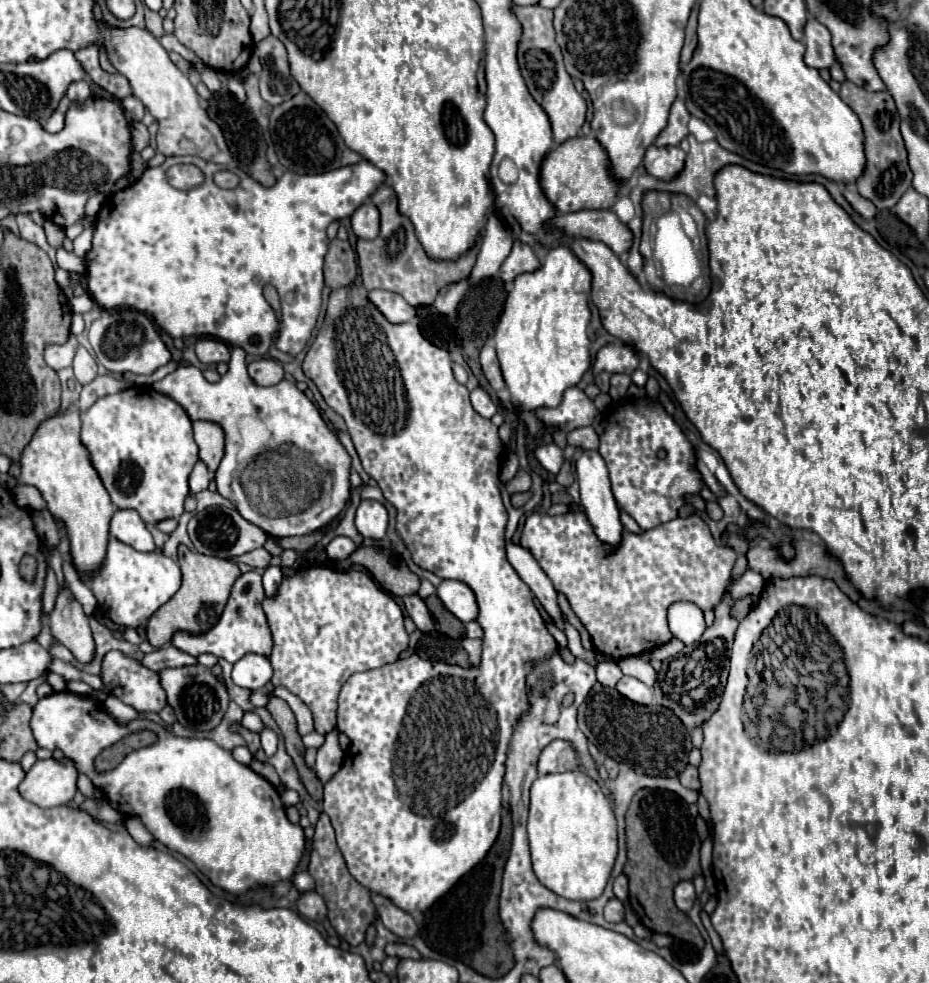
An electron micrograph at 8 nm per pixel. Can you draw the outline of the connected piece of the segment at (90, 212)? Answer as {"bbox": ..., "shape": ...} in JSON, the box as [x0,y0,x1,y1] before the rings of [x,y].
{"bbox":[85,194,105,218],"shape":[[[95,194],[95,196],[91,196],[91,198],[89,198],[87,208],[85,208],[87,218],[95,218],[95,214],[99,212],[99,208],[101,208],[101,204],[103,204],[103,200],[105,200],[105,196],[103,196],[103,194]]]}

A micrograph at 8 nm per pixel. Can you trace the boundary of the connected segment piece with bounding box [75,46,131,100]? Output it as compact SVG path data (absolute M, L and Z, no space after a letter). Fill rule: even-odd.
M87 46L85 50L77 50L75 52L77 60L83 62L85 70L89 72L89 78L95 80L99 86L103 86L109 94L113 94L119 100L123 100L125 96L129 96L131 94L131 86L129 86L127 78L121 76L121 74L107 74L107 72L103 72L101 66L99 66L99 62L97 62L97 58L91 62L91 52L95 52L91 48L97 48L97 46ZM93 64L97 64L97 66L93 66Z

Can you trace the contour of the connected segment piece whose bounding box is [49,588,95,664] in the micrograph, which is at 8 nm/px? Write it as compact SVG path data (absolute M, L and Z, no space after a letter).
M63 588L57 596L55 610L49 616L49 626L53 638L67 646L81 664L89 664L95 658L89 618L67 588Z

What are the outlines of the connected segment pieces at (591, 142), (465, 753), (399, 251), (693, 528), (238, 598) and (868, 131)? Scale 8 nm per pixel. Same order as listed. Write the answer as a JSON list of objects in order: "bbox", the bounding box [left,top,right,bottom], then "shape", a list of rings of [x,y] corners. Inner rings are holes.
[{"bbox":[541,136,623,214],"shape":[[[577,136],[545,156],[541,166],[541,188],[561,214],[571,214],[579,210],[613,208],[613,204],[621,198],[623,182],[613,176],[609,156],[599,140],[595,136]]]},{"bbox":[303,284,557,912],"shape":[[[355,284],[353,288],[341,288],[341,290],[331,292],[325,322],[323,322],[321,330],[317,332],[317,338],[311,344],[311,348],[303,360],[303,372],[309,380],[315,382],[315,386],[319,388],[327,406],[331,410],[335,410],[339,416],[343,416],[343,420],[347,424],[347,432],[351,434],[355,450],[361,458],[363,470],[379,484],[385,500],[391,502],[397,510],[395,530],[397,530],[399,538],[403,540],[403,544],[407,546],[407,550],[411,552],[413,562],[419,568],[437,574],[439,578],[451,578],[451,580],[465,582],[473,590],[473,594],[477,598],[477,606],[479,606],[477,622],[483,628],[483,638],[481,638],[483,640],[483,654],[481,654],[479,666],[467,666],[467,668],[449,666],[449,668],[445,668],[445,664],[441,664],[441,662],[429,662],[429,660],[423,660],[423,658],[413,654],[405,660],[397,660],[393,664],[385,664],[385,666],[375,668],[375,670],[353,674],[345,682],[345,686],[339,694],[337,730],[341,730],[343,734],[349,736],[351,746],[345,752],[345,760],[343,760],[341,770],[325,784],[323,812],[331,818],[331,824],[333,824],[335,836],[337,836],[337,846],[347,862],[351,876],[361,886],[369,888],[371,892],[377,892],[377,894],[391,898],[399,908],[403,908],[407,912],[427,910],[461,876],[465,876],[465,872],[469,872],[473,866],[477,866],[485,858],[489,848],[493,846],[493,842],[497,840],[499,826],[501,826],[501,810],[503,810],[501,792],[503,792],[503,778],[505,778],[505,760],[509,756],[509,740],[513,736],[513,728],[517,726],[517,720],[521,720],[521,716],[525,716],[525,712],[529,712],[527,676],[529,676],[529,672],[533,672],[533,668],[539,662],[549,660],[549,656],[553,656],[553,652],[557,652],[557,642],[549,634],[549,630],[547,630],[547,626],[545,626],[545,622],[543,622],[543,618],[533,602],[533,594],[531,594],[529,586],[517,576],[517,572],[513,570],[513,566],[505,558],[503,532],[505,532],[505,524],[507,524],[507,512],[505,512],[505,506],[503,506],[501,494],[499,494],[499,468],[501,468],[505,450],[499,442],[497,426],[491,420],[481,418],[471,408],[469,390],[453,378],[449,352],[433,346],[429,340],[425,340],[423,334],[419,332],[417,324],[391,324],[391,322],[387,322],[385,316],[367,300],[367,292],[363,290],[363,286]],[[383,380],[393,380],[393,382],[399,382],[401,386],[395,388],[397,392],[381,392]],[[413,812],[445,812],[445,816],[429,816],[429,820],[425,820],[425,816],[413,816]]]},{"bbox":[357,184,479,306],"shape":[[[381,184],[377,192],[371,196],[371,202],[379,208],[381,214],[381,232],[375,240],[359,240],[357,242],[357,256],[359,256],[359,270],[365,290],[389,290],[401,294],[411,306],[429,306],[433,304],[439,290],[447,284],[461,282],[469,276],[475,256],[479,252],[479,244],[461,256],[457,262],[433,262],[425,256],[421,244],[415,238],[413,224],[397,212],[397,196],[389,184]]]},{"bbox":[521,512,765,660],"shape":[[[569,512],[565,516],[531,514],[523,526],[521,546],[531,550],[531,554],[543,568],[543,572],[553,582],[555,590],[567,596],[573,612],[589,630],[595,648],[617,660],[641,652],[649,652],[661,644],[667,644],[673,638],[673,634],[669,632],[669,622],[665,620],[665,612],[669,604],[685,600],[697,604],[705,612],[705,610],[715,610],[717,604],[727,594],[731,596],[731,600],[749,594],[759,596],[765,586],[763,576],[753,570],[745,570],[745,574],[741,574],[737,580],[733,578],[733,564],[737,558],[735,552],[727,546],[717,544],[711,538],[707,524],[697,514],[689,518],[675,518],[643,534],[625,532],[623,542],[615,552],[611,552],[607,546],[603,546],[597,540],[583,512]]]},{"bbox":[173,570,273,662],"shape":[[[255,570],[241,574],[235,580],[229,602],[227,602],[219,622],[211,628],[211,632],[203,634],[203,636],[191,636],[187,632],[177,632],[173,636],[173,646],[191,654],[191,656],[199,656],[199,654],[207,652],[217,658],[225,658],[227,662],[237,662],[241,656],[245,656],[249,652],[269,658],[273,640],[271,640],[271,630],[267,626],[267,620],[265,620],[265,614],[261,608],[261,600],[263,600],[261,574],[257,574]]]},{"bbox":[841,80,913,210],"shape":[[[845,80],[841,84],[841,98],[851,106],[851,110],[859,116],[865,130],[865,154],[867,166],[863,176],[857,180],[857,190],[863,198],[871,200],[877,210],[889,210],[897,204],[897,200],[911,188],[913,172],[909,172],[909,160],[905,152],[905,142],[901,136],[901,118],[897,116],[897,106],[889,92],[867,92],[853,82]]]}]

